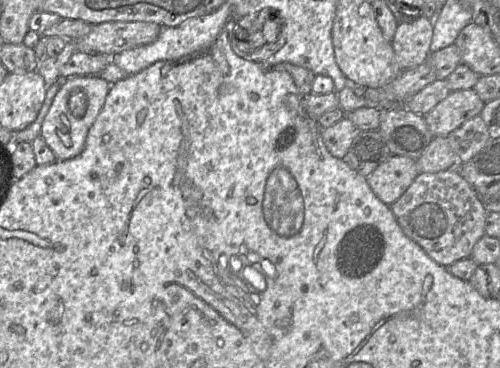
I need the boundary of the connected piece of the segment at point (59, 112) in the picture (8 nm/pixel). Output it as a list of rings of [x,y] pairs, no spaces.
[[[99,75],[74,76],[63,81],[41,127],[41,136],[56,159],[72,159],[83,151],[88,131],[105,103],[110,86]]]

